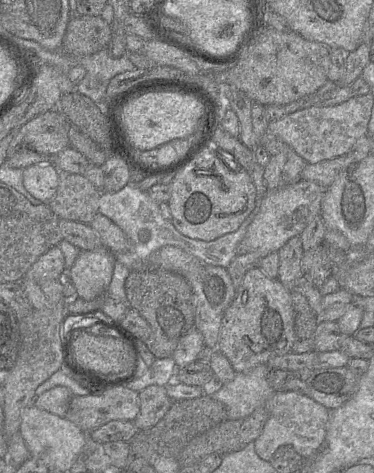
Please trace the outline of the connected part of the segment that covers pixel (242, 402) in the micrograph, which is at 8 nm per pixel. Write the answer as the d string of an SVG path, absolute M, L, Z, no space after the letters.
M260 364L247 372L236 372L232 380L224 383L217 392L211 395L225 405L226 420L245 418L257 408L266 406L268 399L275 393L268 381L270 371L268 364Z

